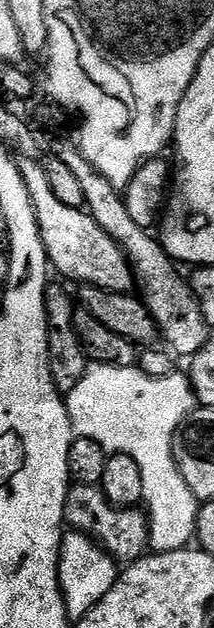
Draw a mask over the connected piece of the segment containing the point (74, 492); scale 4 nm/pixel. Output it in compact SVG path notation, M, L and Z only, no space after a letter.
M72 484L67 491L63 520L72 530L83 533L102 546L119 563L139 560L149 549L149 522L142 508L118 509L97 485Z

